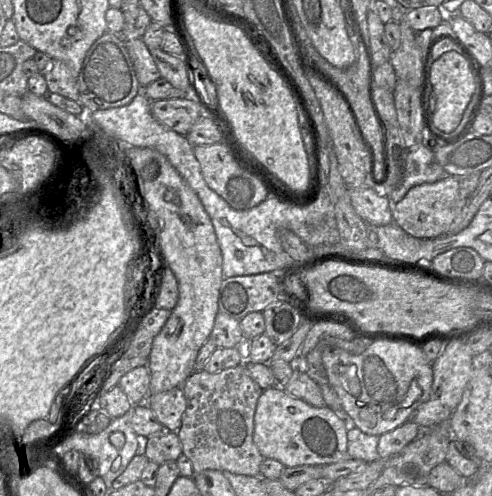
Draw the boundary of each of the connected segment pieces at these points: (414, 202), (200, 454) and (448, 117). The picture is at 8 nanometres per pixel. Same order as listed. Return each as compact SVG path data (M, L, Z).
M447 177L434 183L412 187L398 203L392 205L393 222L409 235L420 239L432 239L448 235L448 230L460 213L467 199L461 199L460 179Z
M241 363L217 373L194 371L181 387L186 399L186 409L177 434L182 453L191 461L194 473L213 469L239 475L261 476L260 465L264 458L253 441L253 428L256 404L263 390L248 375L245 364Z
M447 51L436 57L430 66L430 86L434 101L431 121L434 127L447 135L455 134L462 125L475 86L475 79L467 59L461 51Z

